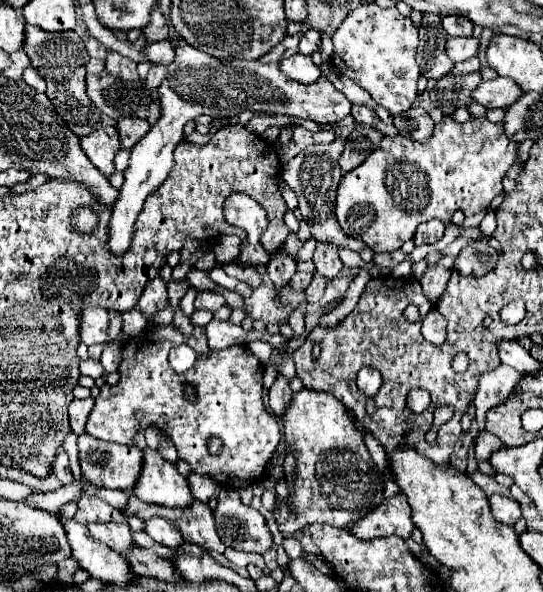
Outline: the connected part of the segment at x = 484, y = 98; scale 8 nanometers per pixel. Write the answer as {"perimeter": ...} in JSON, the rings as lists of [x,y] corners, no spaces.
{"perimeter":[[[494,78],[490,82],[480,82],[472,94],[472,100],[482,104],[484,108],[506,108],[514,104],[522,96],[518,84],[510,78]]]}

